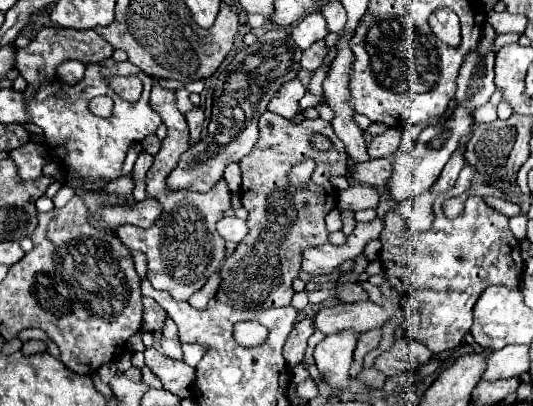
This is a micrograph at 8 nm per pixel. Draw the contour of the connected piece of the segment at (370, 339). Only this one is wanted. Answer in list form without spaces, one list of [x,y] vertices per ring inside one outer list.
[[[374,328],[374,330],[368,330],[368,332],[364,332],[364,334],[360,334],[358,336],[358,344],[356,344],[356,352],[354,352],[354,368],[352,368],[352,376],[356,376],[362,368],[362,358],[370,352],[370,350],[374,350],[374,348],[378,348],[378,344],[380,344],[380,340],[382,340],[382,328]]]

